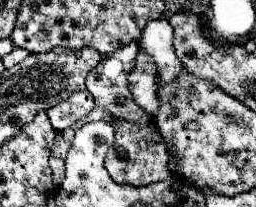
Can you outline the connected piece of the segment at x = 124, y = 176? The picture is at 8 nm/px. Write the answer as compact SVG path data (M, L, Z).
M132 41L130 45L104 55L102 61L88 73L86 89L92 93L96 107L90 113L90 117L84 117L82 121L78 121L74 125L74 129L78 129L84 123L90 123L90 121L106 121L106 123L114 125L116 141L114 141L114 147L106 155L106 169L114 181L142 187L142 185L162 181L162 179L170 177L172 173L170 173L168 165L166 143L162 141L162 135L158 133L152 115L146 113L134 101L132 91L130 91L128 75L134 69L136 55L138 55L138 41Z

